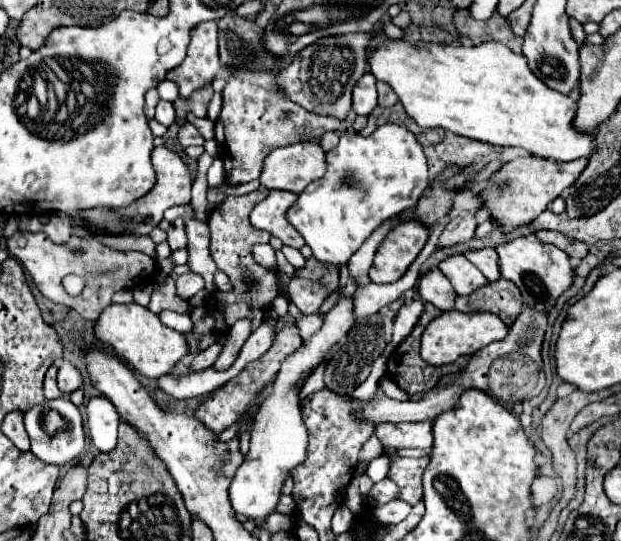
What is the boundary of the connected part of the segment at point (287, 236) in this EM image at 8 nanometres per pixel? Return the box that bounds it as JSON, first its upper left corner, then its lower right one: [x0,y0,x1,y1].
[250,190,304,248]

